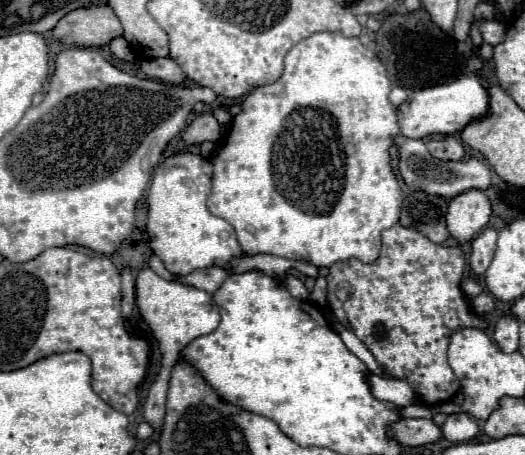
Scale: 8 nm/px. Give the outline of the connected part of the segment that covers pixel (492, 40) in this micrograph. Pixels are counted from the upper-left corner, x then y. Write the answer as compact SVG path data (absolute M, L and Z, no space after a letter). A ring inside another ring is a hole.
M476 21L480 33L482 33L482 39L484 43L488 45L498 45L504 41L504 35L506 35L506 25L502 21Z

